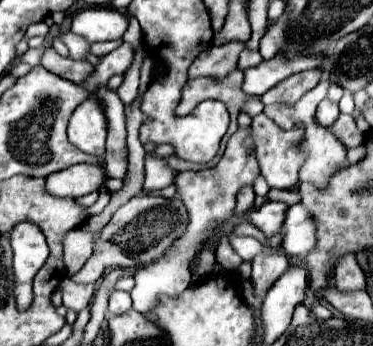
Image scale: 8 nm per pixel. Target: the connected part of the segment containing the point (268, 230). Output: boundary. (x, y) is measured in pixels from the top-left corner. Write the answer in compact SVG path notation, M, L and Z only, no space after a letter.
M265 202L261 208L247 212L247 222L257 226L267 238L271 238L281 232L285 210L287 210L287 204L283 202Z

